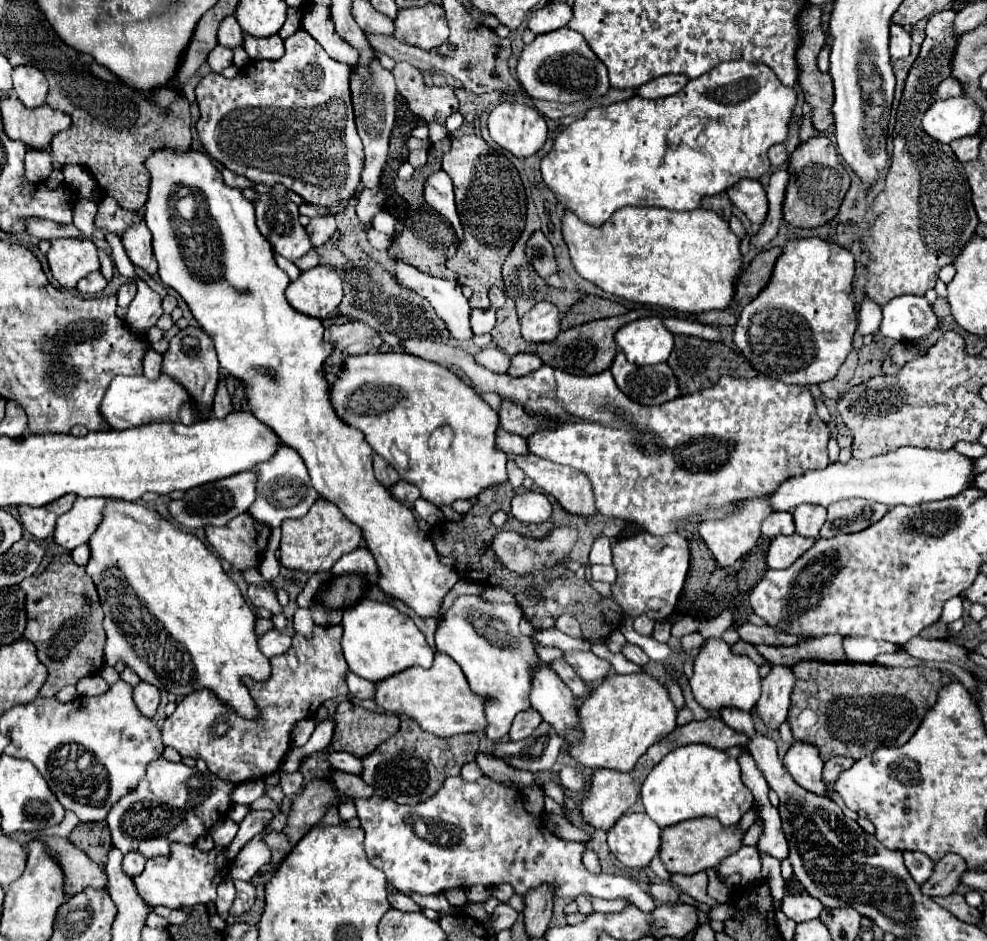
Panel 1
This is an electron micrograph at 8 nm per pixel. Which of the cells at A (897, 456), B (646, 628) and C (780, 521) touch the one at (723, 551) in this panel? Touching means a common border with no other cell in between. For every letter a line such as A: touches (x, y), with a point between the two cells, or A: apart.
A: touches (767, 504)
B: apart
C: touches (761, 523)

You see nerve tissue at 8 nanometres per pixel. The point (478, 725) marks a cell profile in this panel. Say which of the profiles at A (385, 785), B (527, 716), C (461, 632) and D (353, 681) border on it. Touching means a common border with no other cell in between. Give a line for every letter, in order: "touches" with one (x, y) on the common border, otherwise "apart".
A: touches (438, 735)
B: apart
C: touches (468, 684)
D: touches (375, 690)

